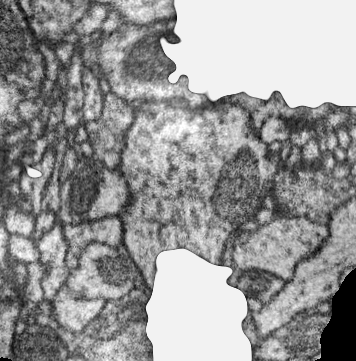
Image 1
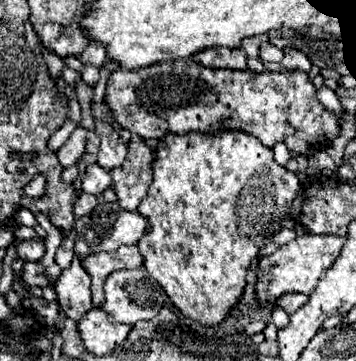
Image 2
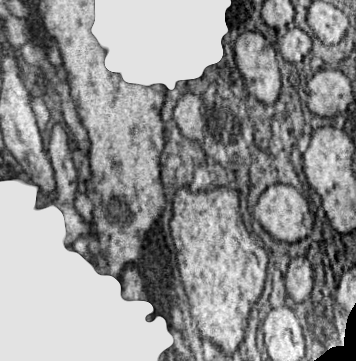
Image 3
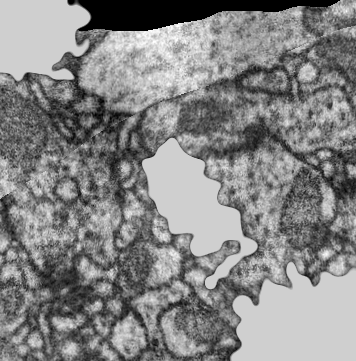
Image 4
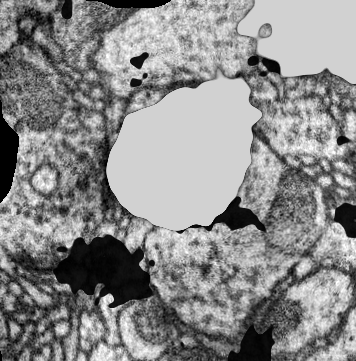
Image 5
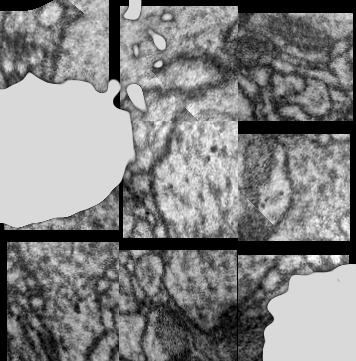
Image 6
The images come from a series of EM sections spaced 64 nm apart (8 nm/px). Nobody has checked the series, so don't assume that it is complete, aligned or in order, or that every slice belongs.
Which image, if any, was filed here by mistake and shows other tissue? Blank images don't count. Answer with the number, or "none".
3

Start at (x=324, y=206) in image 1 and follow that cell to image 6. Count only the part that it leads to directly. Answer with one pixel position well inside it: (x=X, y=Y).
(x=330, y=181)

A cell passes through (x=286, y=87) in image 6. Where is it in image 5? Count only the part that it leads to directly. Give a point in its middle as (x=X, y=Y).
(x=305, y=88)

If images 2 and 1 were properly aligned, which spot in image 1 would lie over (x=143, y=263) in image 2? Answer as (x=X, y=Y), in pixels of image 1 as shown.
(x=120, y=239)

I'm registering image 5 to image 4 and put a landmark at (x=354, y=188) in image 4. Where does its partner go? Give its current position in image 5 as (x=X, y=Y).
(x=348, y=198)

